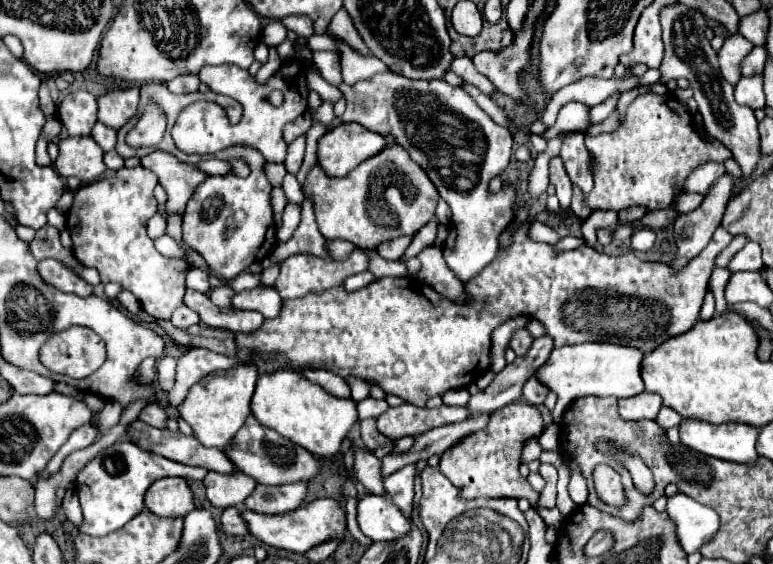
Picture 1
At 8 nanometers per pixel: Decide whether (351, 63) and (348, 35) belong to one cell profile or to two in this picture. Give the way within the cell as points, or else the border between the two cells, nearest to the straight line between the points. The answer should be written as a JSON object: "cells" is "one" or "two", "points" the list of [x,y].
{"cells":"two","points":[[338,41],[344,41],[344,43],[347,43],[349,46],[352,46],[352,49],[355,49],[358,53],[361,53],[363,55],[369,54]]}

